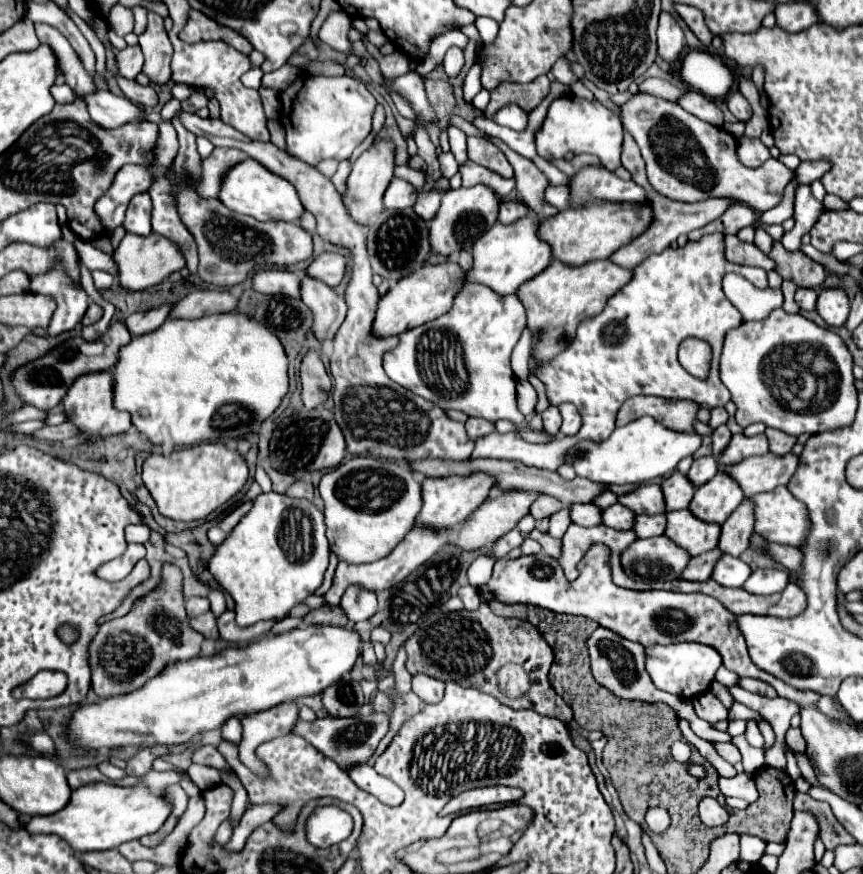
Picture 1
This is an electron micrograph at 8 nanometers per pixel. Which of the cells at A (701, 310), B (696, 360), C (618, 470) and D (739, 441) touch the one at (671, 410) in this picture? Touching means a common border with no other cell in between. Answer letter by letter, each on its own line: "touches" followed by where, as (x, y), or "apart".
A: touches (653, 395)
B: apart
C: touches (659, 422)
D: apart

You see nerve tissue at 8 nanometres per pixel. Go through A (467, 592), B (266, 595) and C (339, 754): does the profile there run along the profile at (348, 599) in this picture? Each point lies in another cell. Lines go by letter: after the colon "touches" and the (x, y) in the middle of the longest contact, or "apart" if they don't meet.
A: apart
B: apart
C: apart

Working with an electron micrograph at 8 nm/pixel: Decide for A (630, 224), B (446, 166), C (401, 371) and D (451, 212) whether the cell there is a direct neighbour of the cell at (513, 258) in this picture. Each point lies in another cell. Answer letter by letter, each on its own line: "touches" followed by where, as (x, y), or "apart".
A: touches (543, 240)
B: apart
C: touches (490, 288)
D: touches (482, 236)

